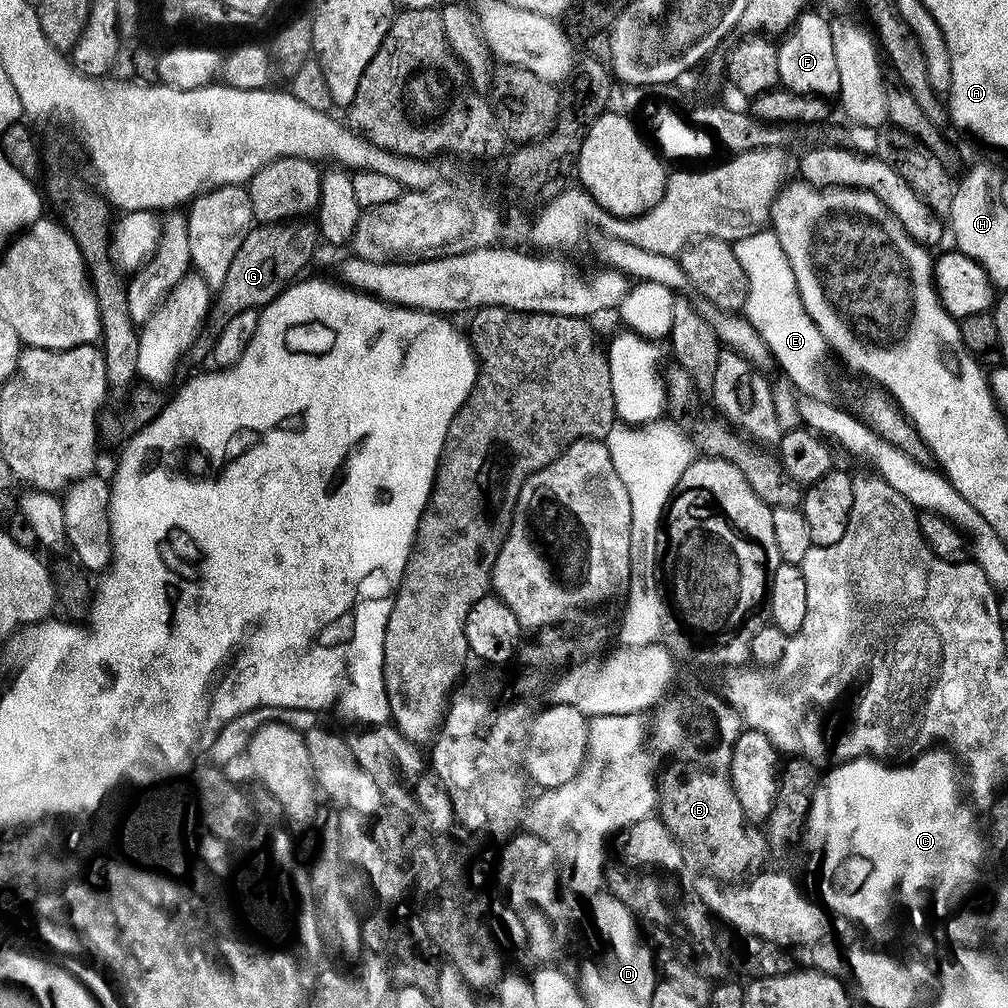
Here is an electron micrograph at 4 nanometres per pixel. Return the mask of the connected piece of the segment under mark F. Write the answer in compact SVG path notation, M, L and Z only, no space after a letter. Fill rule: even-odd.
M806 10L798 15L790 33L779 41L776 50L780 84L791 92L806 93L825 98L835 97L841 86L838 64L834 57L831 23L820 15Z

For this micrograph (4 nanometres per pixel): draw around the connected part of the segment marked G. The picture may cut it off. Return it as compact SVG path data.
M300 218L295 222L257 223L250 230L250 234L242 238L242 246L238 246L238 254L234 254L234 262L230 262L226 282L215 293L214 316L217 316L217 321L223 322L234 318L234 314L242 310L265 308L271 300L278 298L278 294L303 273L300 271L311 262L312 255L316 252L316 243L321 243L321 240L317 225L308 218Z

